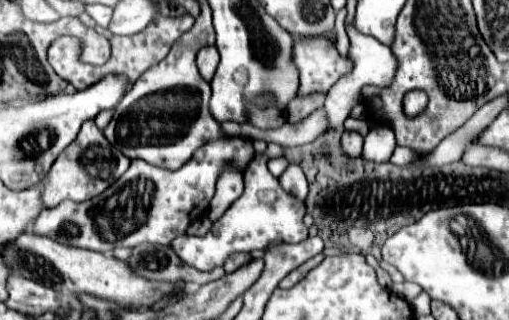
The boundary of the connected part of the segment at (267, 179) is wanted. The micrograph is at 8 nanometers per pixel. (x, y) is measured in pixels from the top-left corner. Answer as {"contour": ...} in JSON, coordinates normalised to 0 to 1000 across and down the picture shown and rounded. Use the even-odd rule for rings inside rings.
{"contour":[[[505,484],[485,516],[477,547],[481,547],[477,609],[466,628],[458,628],[458,641],[434,672],[434,684],[418,697],[415,722],[403,741],[356,734],[336,759],[340,784],[356,803],[360,822],[379,828],[391,847],[411,847],[426,828],[438,828],[438,816],[458,784],[489,791],[501,778],[525,778],[536,753],[591,759],[603,747],[603,709],[595,697],[599,634],[552,591],[548,566],[525,528],[525,491]]]}

